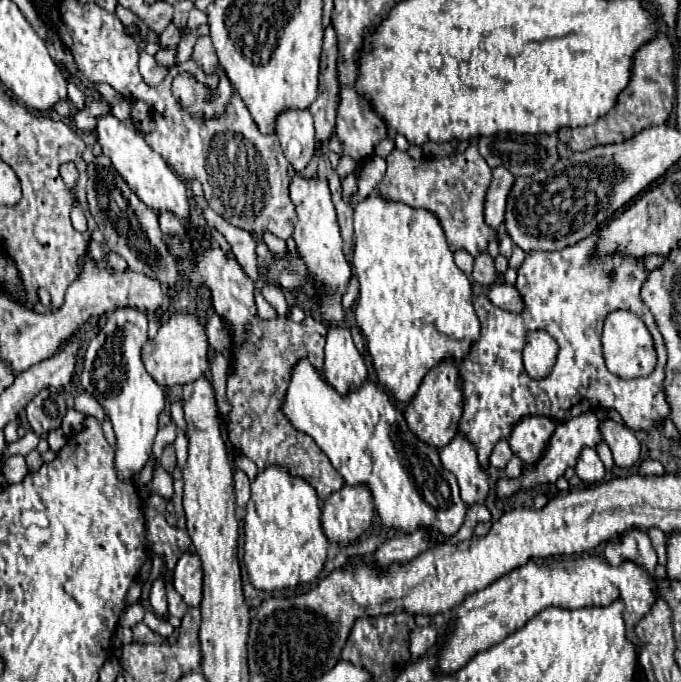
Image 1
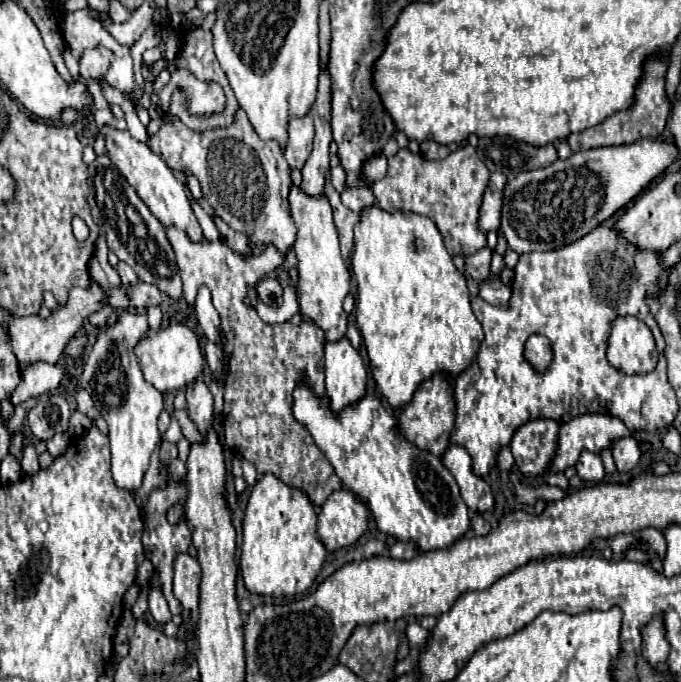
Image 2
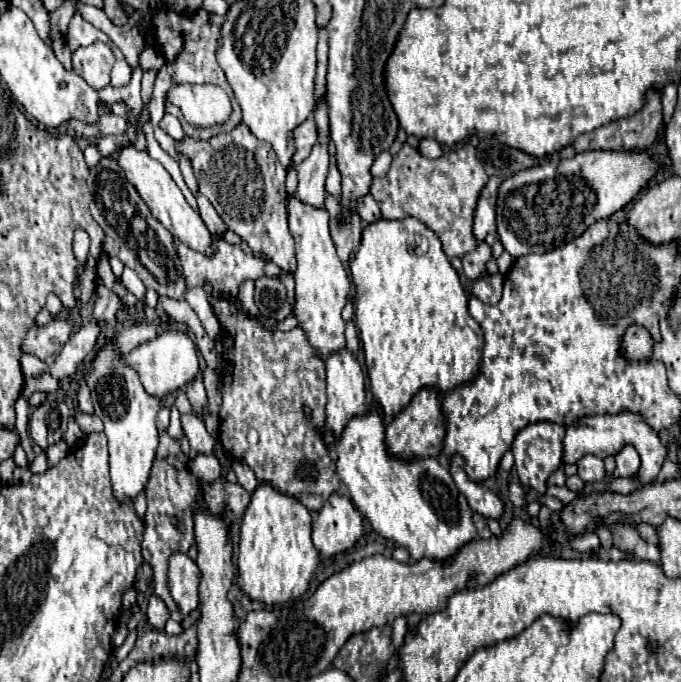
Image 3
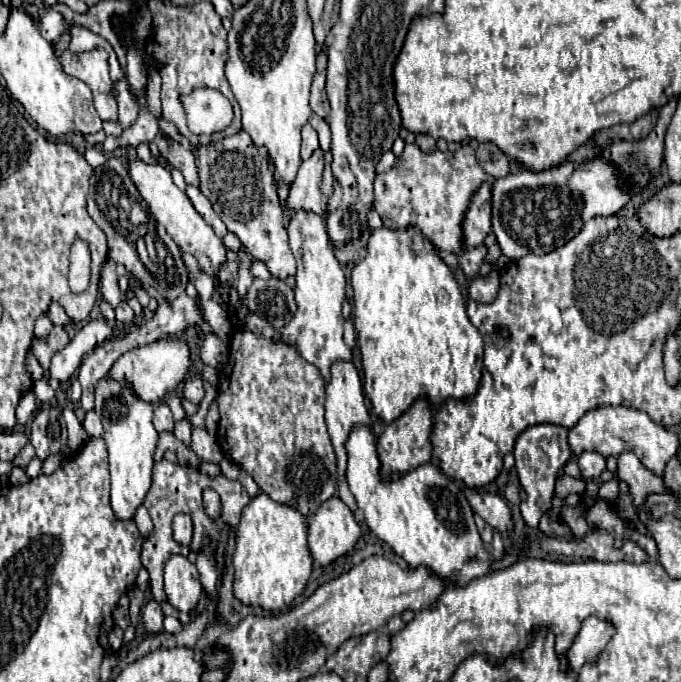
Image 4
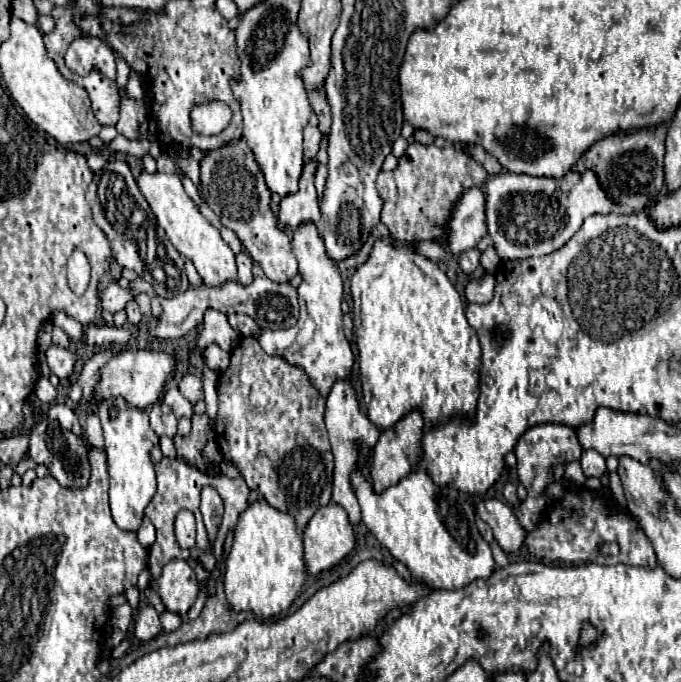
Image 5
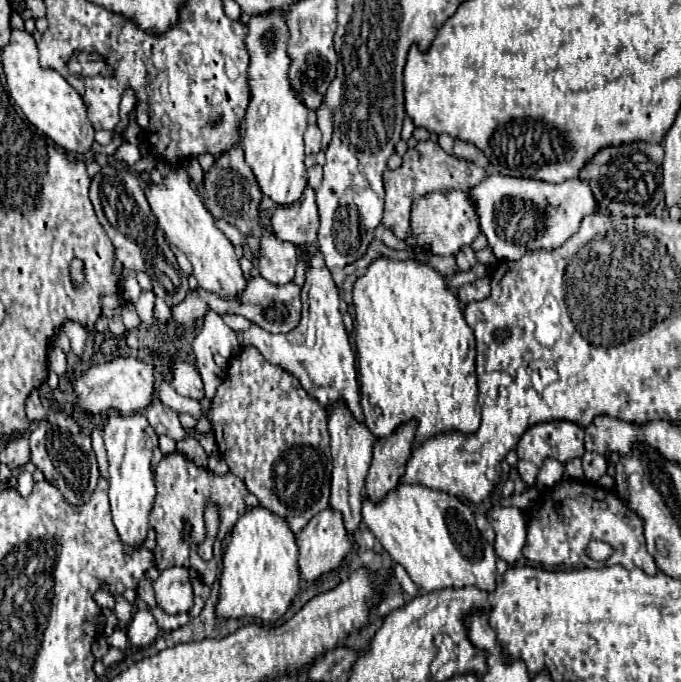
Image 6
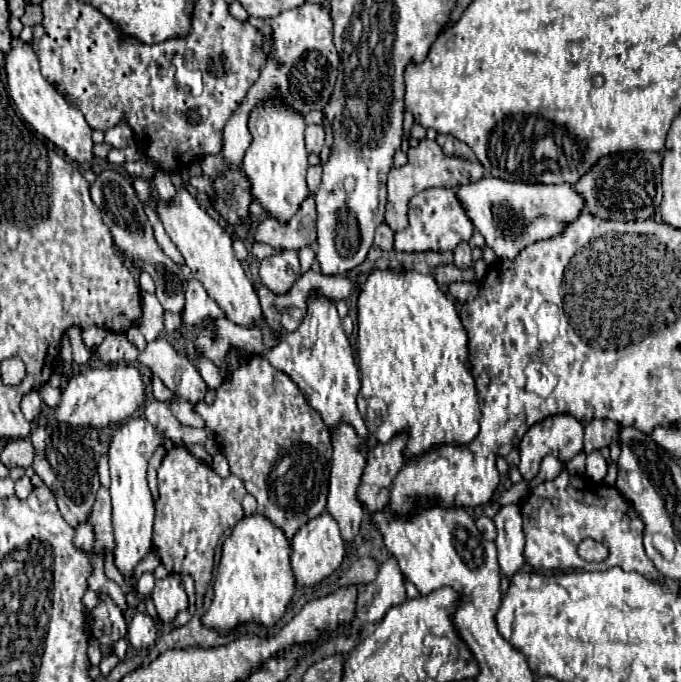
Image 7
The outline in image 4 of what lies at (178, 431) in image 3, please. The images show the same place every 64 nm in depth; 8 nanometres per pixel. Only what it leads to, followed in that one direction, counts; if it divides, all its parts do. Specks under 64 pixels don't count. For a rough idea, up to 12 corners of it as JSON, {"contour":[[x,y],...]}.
{"contour":[[170,394],[168,406],[174,420],[186,416],[180,394]]}

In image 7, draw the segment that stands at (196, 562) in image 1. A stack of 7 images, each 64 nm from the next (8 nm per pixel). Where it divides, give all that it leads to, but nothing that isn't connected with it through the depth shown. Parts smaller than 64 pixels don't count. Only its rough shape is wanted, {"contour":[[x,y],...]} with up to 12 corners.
{"contour":[[180,574],[156,580],[152,600],[170,624],[188,598]]}

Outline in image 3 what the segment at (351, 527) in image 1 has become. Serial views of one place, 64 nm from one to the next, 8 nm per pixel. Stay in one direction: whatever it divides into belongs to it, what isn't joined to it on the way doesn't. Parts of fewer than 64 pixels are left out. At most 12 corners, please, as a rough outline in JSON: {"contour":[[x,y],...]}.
{"contour":[[332,494],[312,520],[322,560],[350,550],[360,512]]}

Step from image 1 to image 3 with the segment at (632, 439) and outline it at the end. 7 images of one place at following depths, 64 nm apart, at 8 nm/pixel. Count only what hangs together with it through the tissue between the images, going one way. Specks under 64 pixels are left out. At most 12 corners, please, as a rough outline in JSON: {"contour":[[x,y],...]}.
{"contour":[[632,446],[616,454],[614,476],[638,478],[640,458]]}

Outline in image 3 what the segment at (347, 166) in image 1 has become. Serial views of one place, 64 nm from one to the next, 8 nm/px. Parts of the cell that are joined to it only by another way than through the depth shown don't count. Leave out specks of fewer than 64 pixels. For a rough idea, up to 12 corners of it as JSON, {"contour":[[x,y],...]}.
{"contour":[[330,166],[326,176],[326,192],[340,196],[340,172]]}

